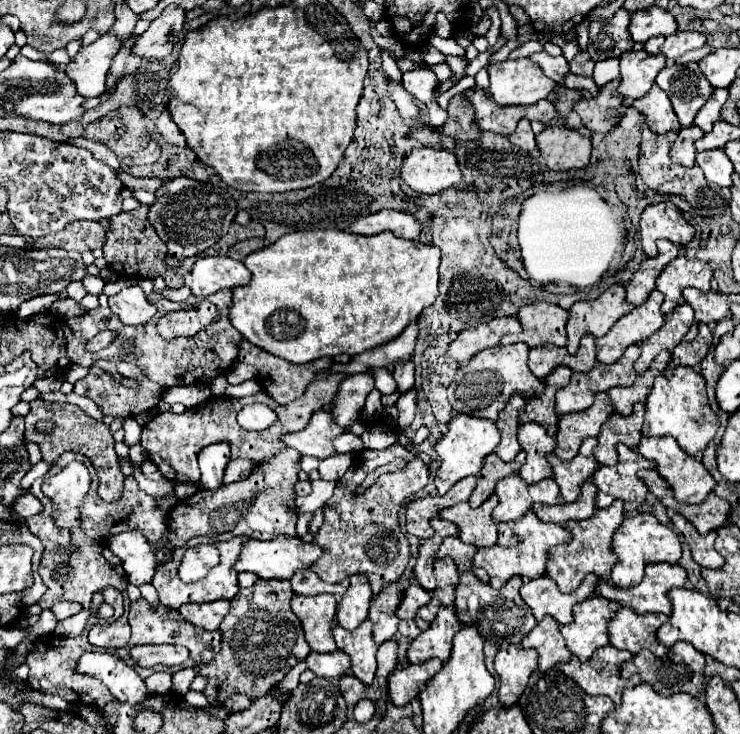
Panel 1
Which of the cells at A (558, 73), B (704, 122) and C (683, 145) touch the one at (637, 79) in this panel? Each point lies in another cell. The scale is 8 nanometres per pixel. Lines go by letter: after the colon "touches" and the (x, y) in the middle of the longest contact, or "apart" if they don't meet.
A: apart
B: apart
C: apart

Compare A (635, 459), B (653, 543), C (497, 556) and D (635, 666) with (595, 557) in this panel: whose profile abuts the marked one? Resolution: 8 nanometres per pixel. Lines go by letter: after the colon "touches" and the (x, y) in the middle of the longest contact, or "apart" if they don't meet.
A: touches (611, 504)
B: touches (610, 546)
C: touches (556, 545)
D: apart

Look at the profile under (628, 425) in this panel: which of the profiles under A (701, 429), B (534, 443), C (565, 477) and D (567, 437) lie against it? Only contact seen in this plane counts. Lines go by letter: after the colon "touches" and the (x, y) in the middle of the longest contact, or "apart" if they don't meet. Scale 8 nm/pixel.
A: touches (643, 420)
B: apart
C: touches (593, 452)
D: touches (603, 424)

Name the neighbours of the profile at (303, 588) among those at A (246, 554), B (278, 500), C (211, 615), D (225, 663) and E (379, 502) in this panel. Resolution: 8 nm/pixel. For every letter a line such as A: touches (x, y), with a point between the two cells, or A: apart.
A: touches (297, 570)
B: apart
C: apart
D: touches (291, 587)
E: touches (326, 581)

